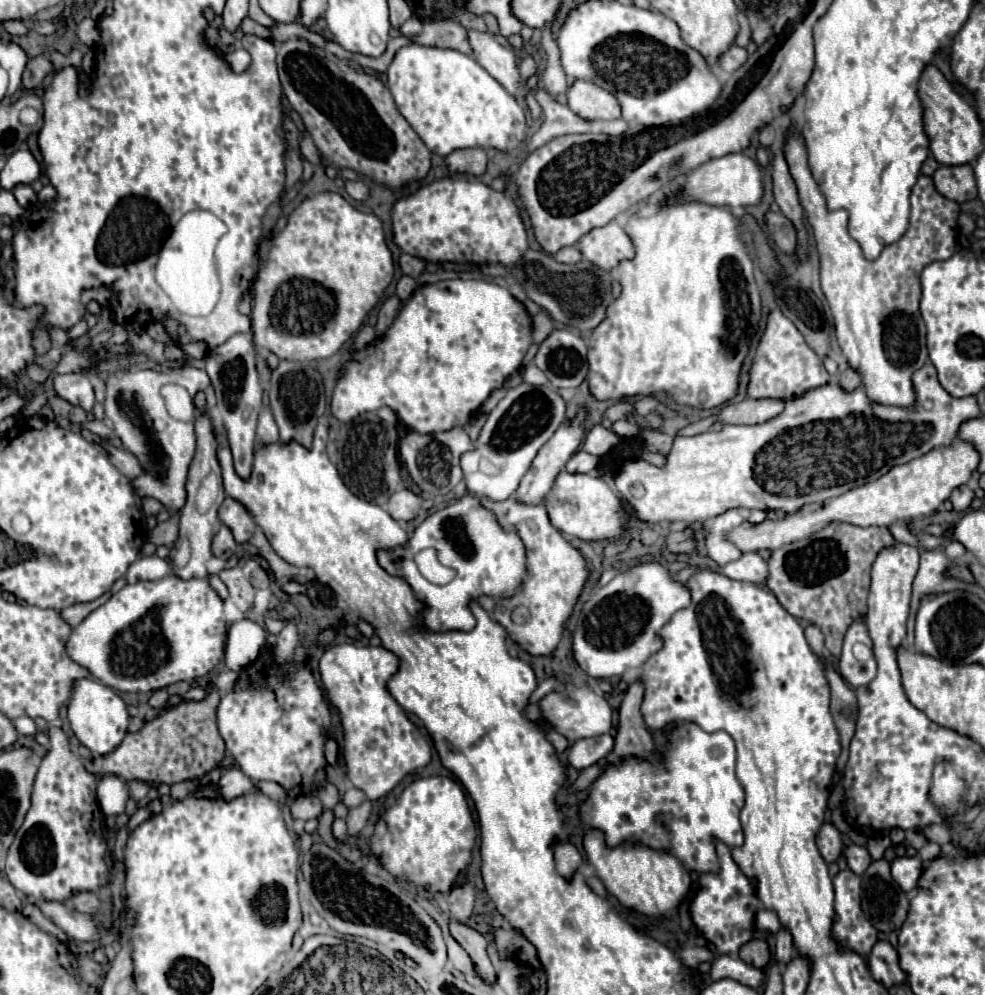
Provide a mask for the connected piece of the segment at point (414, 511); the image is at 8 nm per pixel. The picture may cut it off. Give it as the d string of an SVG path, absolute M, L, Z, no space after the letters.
M408 488L394 492L388 500L388 512L394 520L412 520L418 516L418 510L420 510L420 496L416 496Z

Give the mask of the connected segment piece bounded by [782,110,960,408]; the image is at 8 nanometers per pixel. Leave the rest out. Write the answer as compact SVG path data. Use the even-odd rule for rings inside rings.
M788 110L788 120L790 120L790 124L788 124L788 128L782 136L784 158L788 160L790 174L796 180L796 186L798 186L800 202L802 202L802 206L806 210L806 218L808 218L812 230L814 230L816 248L818 248L820 266L822 266L820 268L822 292L824 292L824 296L830 304L832 316L834 316L838 344L840 344L844 356L848 358L848 364L862 374L862 378L864 378L862 386L864 386L870 400L874 400L878 404L888 404L888 406L912 408L914 406L914 388L912 388L910 376L912 376L912 372L922 368L926 358L928 358L926 326L924 326L924 320L922 320L920 308L918 308L920 294L922 294L920 272L924 270L926 264L936 262L936 260L948 260L956 252L960 206L954 200L948 200L942 194L938 194L930 176L920 174L914 188L912 188L912 194L910 194L912 212L910 212L910 226L908 226L906 234L898 242L886 246L876 260L866 260L860 244L848 234L848 214L846 214L846 210L828 210L826 198L824 198L816 180L810 174L808 150L806 150L806 144L804 144L802 136L798 134L796 120L792 118L790 110Z

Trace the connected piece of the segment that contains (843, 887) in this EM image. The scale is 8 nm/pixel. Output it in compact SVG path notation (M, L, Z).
M840 870L832 878L832 884L836 894L832 940L842 950L868 956L878 940L878 932L868 924L860 908L860 876L852 870Z

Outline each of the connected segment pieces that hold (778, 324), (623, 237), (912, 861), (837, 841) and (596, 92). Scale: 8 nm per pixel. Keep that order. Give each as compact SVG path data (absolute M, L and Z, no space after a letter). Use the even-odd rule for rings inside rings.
M778 308L768 312L766 330L758 342L756 356L750 366L750 382L748 382L748 398L776 398L776 400L794 400L804 392L824 386L830 382L828 372L824 370L822 358L808 348L804 336L800 336L798 328L788 320Z
M616 222L592 228L586 236L580 238L578 246L586 260L604 270L614 270L620 260L634 256L634 246L630 236Z
M902 856L892 862L892 878L904 888L904 892L912 890L922 874L922 860L918 856Z
M822 824L818 836L816 836L816 846L826 862L836 862L840 852L842 852L842 838L840 832L834 828L834 824Z
M576 80L566 92L568 106L582 118L588 120L614 120L620 118L620 104L616 96L604 92L604 88L596 88L596 84L588 84L588 80Z

